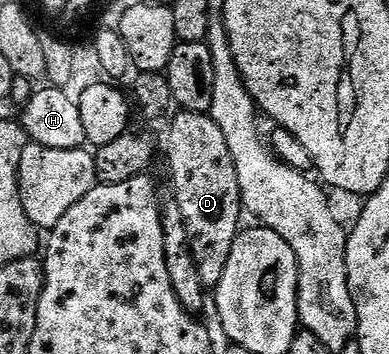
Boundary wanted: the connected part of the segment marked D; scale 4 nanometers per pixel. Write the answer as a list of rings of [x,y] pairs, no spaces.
[[[178,110],[168,123],[169,132],[165,135],[165,147],[163,143],[163,159],[165,155],[169,162],[169,179],[173,182],[171,198],[183,213],[183,225],[187,225],[187,241],[191,241],[191,257],[195,257],[195,265],[199,269],[199,281],[203,281],[206,289],[216,289],[219,281],[223,281],[227,257],[231,257],[231,249],[243,227],[239,173],[235,173],[235,161],[231,161],[231,149],[227,149],[227,140],[223,138],[219,125],[215,125],[215,121],[207,113]]]

